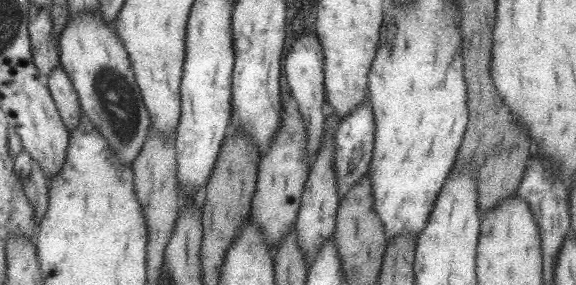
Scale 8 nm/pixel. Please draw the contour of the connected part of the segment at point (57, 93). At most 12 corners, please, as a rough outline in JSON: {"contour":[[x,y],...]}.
{"contour":[[58,65],[45,82],[65,128],[82,112],[67,72]]}

